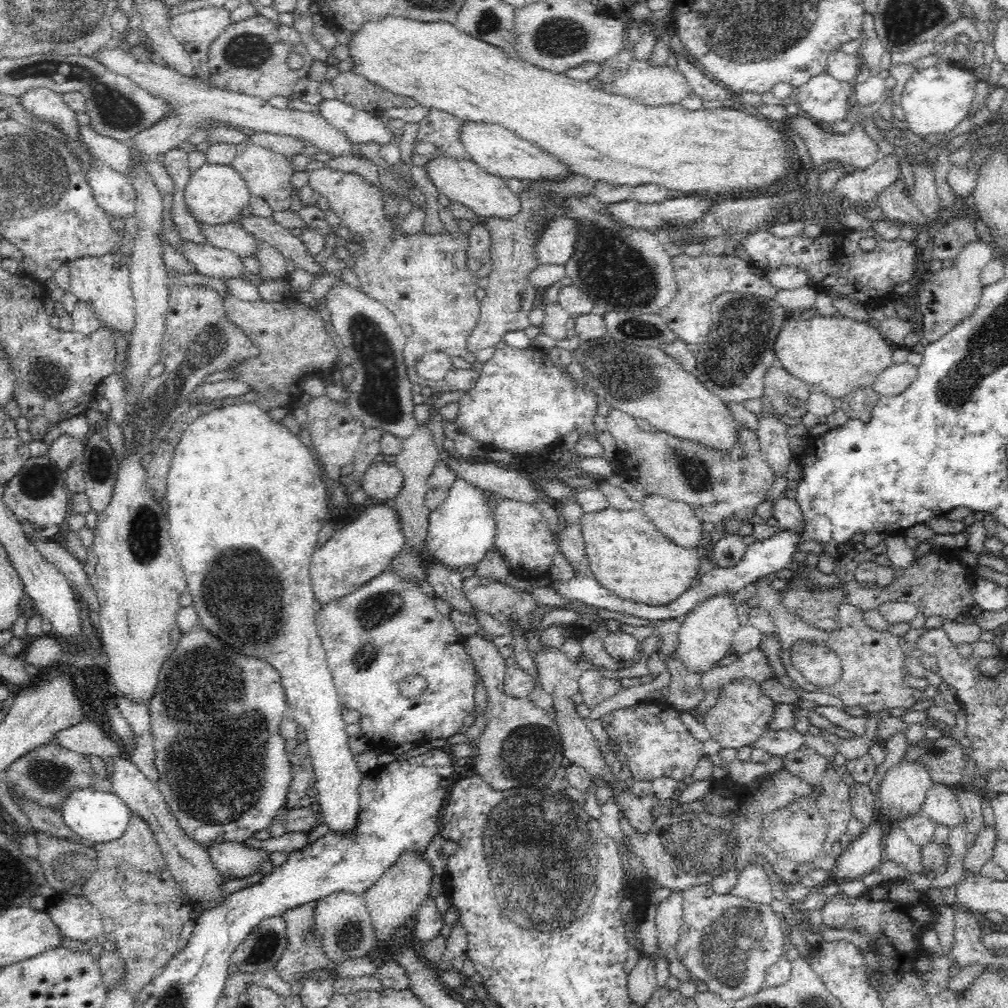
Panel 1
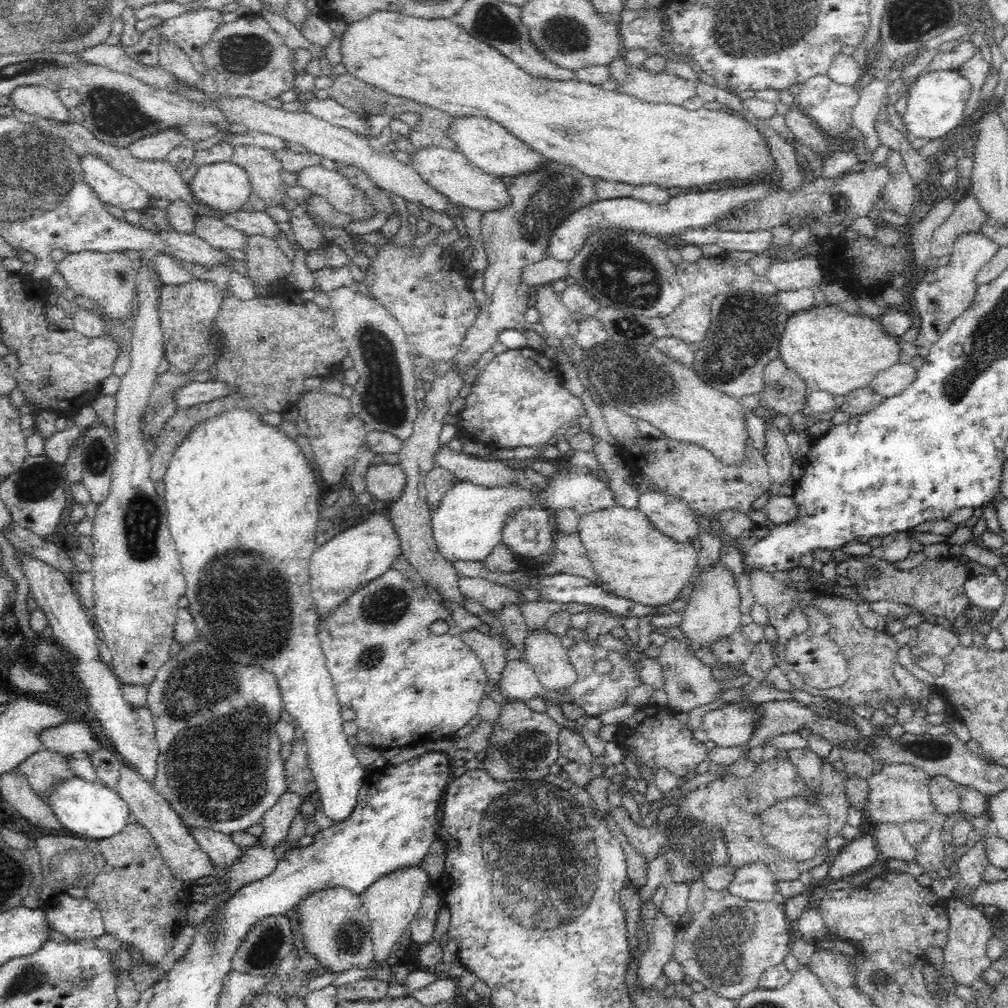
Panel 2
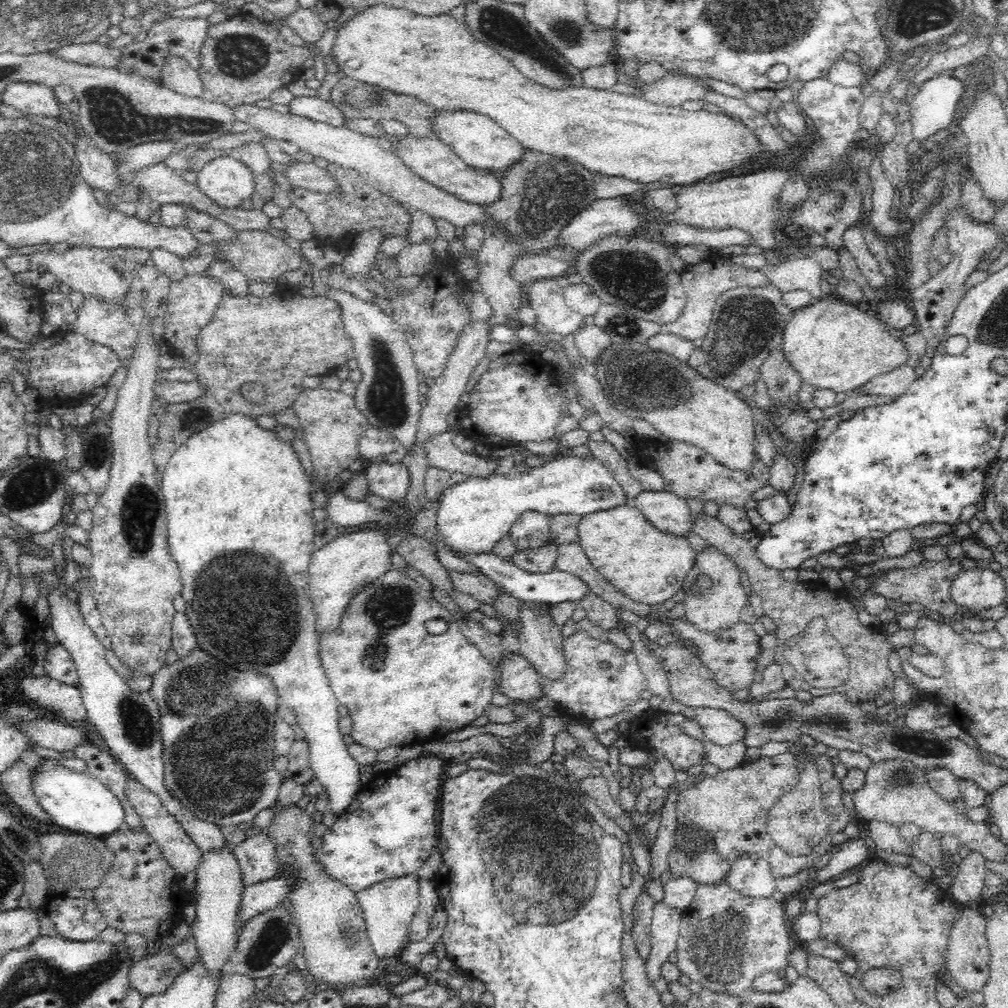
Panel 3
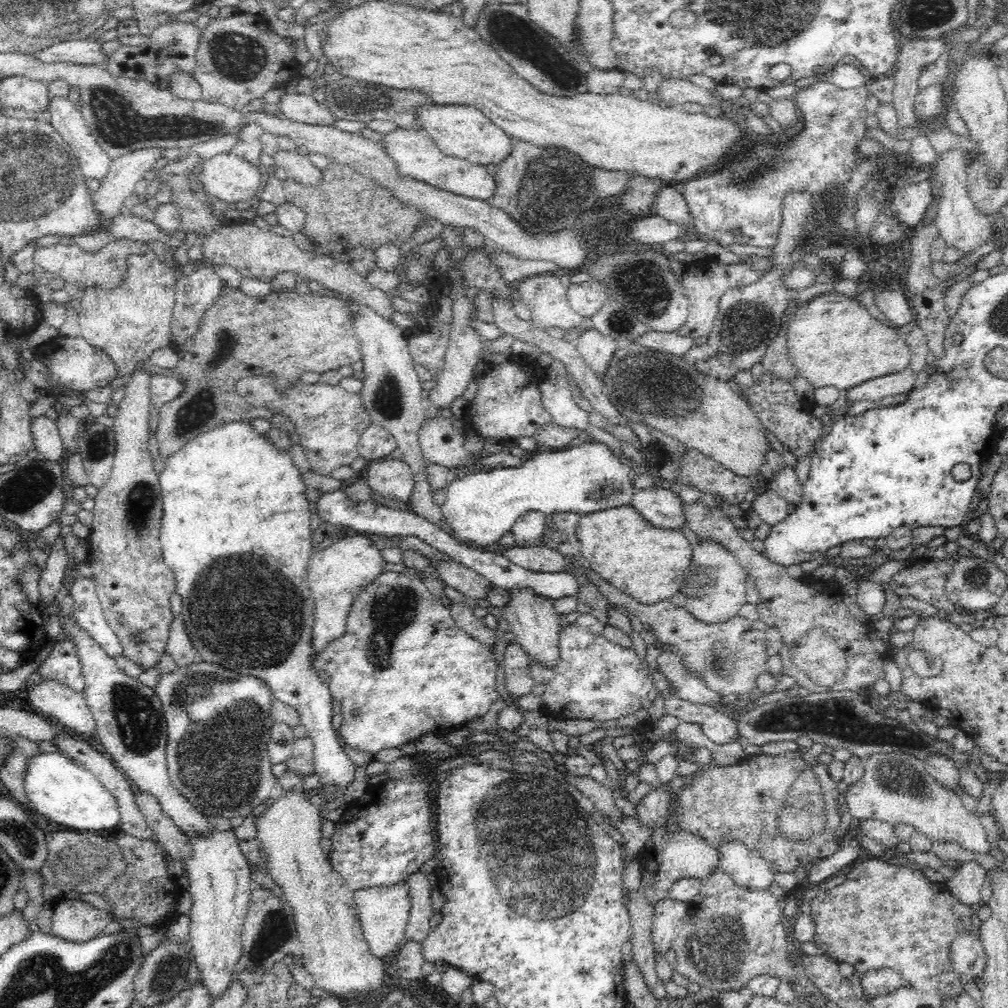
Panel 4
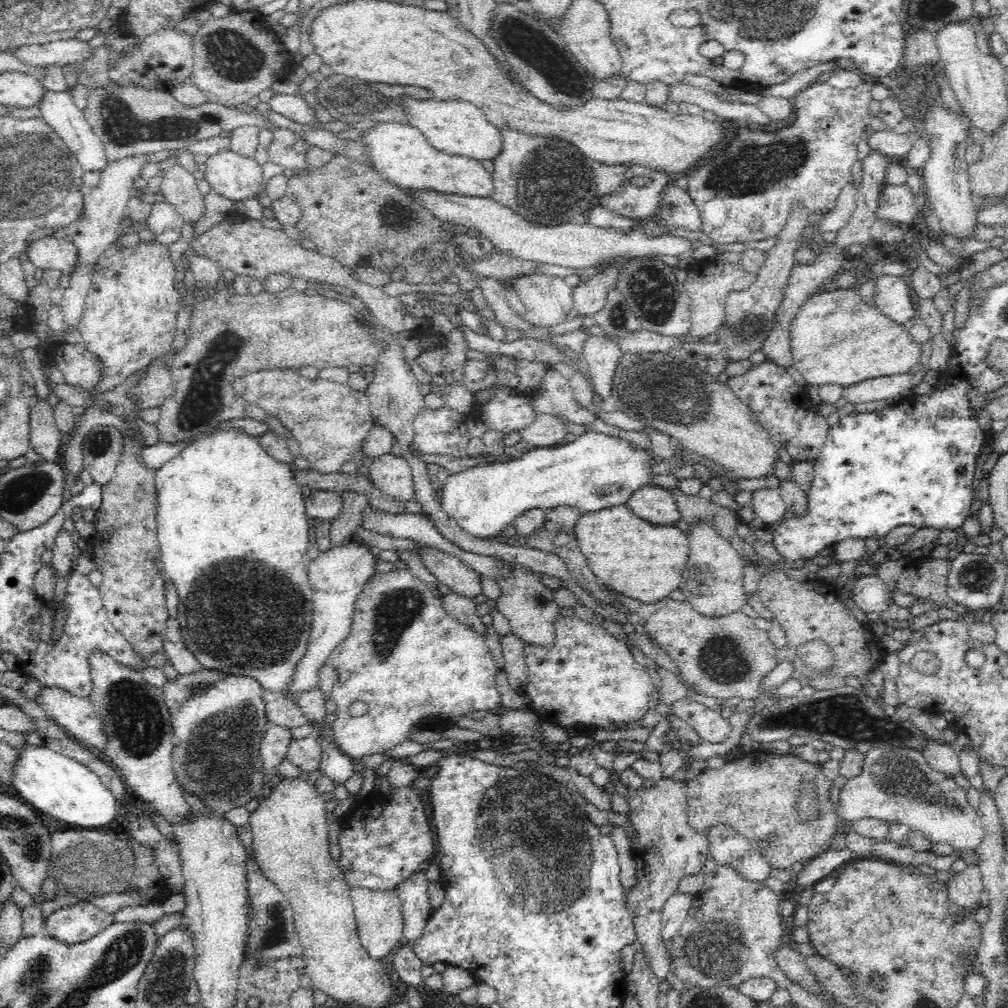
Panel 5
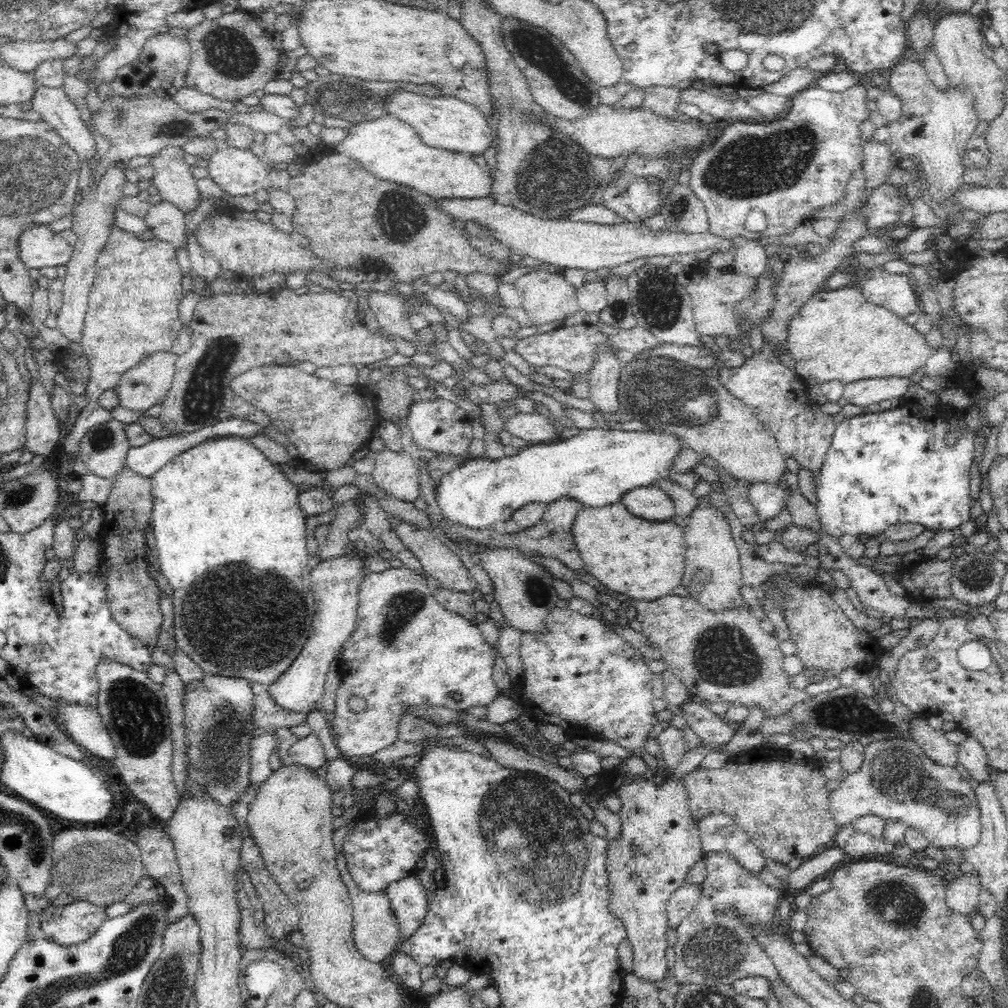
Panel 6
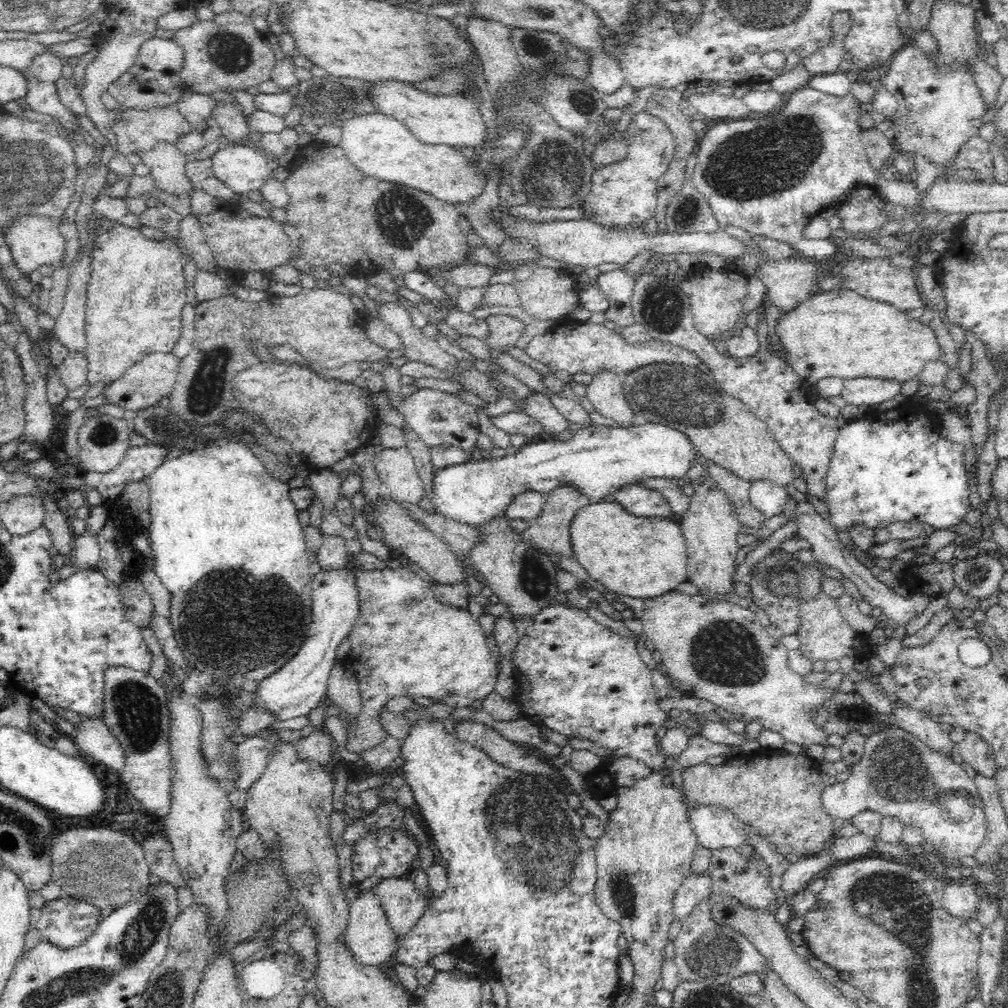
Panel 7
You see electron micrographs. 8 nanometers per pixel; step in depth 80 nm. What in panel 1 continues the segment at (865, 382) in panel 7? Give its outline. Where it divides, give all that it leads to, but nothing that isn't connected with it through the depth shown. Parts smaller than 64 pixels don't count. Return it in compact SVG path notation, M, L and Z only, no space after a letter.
M908 362L894 363L875 378L871 387L881 397L894 397L902 394L915 381L916 377L917 366L910 365Z

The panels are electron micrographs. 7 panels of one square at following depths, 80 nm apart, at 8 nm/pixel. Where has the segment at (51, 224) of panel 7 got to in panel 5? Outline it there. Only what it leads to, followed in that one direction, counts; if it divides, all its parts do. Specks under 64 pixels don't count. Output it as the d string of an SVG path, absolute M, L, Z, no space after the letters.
M44 236L28 245L28 257L38 269L56 269L64 275L72 275L78 264L78 249L62 238Z

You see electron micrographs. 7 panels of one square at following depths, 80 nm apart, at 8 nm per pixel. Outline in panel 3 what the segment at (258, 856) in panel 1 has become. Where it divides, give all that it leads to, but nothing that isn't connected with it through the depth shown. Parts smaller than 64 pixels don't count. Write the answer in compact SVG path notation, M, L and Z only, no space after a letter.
M61 583L56 590L46 594L50 605L49 623L53 628L58 643L64 645L74 659L77 667L81 696L88 712L89 721L96 727L102 740L108 745L109 753L117 759L128 775L141 782L150 792L158 795L162 806L185 830L185 833L202 851L223 849L227 845L218 825L199 820L178 798L174 797L164 785L163 743L161 738L161 715L159 705L150 697L149 692L133 692L132 688L106 660L105 646L97 639L93 630L83 621L77 601L70 601Z

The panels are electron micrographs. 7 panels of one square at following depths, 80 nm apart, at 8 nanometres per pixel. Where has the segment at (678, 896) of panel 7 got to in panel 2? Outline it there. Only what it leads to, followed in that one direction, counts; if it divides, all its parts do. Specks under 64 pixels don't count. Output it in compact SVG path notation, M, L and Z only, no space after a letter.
M657 909L653 919L652 945L649 950L641 954L638 962L638 987L640 989L652 989L658 982L658 977L663 972L666 962L674 958L677 926Z

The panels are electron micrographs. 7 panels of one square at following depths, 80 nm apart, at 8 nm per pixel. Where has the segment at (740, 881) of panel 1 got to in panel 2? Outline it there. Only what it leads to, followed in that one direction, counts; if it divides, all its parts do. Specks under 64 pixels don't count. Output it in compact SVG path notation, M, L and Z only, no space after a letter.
M762 861L735 869L727 888L734 896L758 902L772 901L777 892L776 880Z

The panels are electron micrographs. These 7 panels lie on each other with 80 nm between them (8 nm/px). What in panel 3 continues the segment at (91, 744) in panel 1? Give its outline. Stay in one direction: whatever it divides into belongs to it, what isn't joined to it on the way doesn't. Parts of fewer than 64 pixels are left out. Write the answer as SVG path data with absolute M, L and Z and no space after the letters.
M46 719L36 722L16 722L15 727L32 743L60 753L72 751L82 744L89 744L86 732L78 725L67 725Z

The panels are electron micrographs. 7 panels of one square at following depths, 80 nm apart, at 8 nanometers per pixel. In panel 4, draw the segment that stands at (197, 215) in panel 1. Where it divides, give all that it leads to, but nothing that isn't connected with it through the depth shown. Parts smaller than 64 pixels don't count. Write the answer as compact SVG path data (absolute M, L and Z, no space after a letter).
M220 153L202 162L197 171L200 186L208 195L226 203L256 201L265 181L261 167L230 153Z

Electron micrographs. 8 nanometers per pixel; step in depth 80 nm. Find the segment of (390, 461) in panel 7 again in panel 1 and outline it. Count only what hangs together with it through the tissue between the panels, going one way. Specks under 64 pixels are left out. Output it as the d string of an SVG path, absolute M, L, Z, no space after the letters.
M386 462L372 463L364 474L360 486L367 496L388 501L396 498L405 482L403 473L397 466Z

